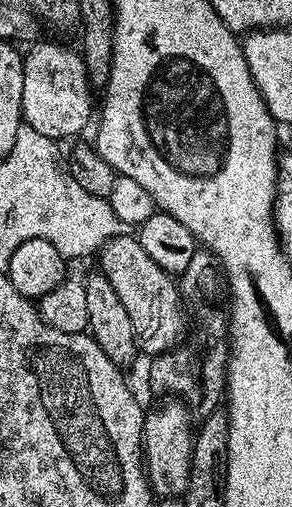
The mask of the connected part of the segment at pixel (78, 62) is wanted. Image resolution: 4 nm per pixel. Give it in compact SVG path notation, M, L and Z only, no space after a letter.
M60 44L31 45L24 52L22 74L23 123L29 128L46 134L46 138L64 142L67 136L76 136L88 123L93 123L92 95L94 89L88 80L87 67L79 51L71 52Z

